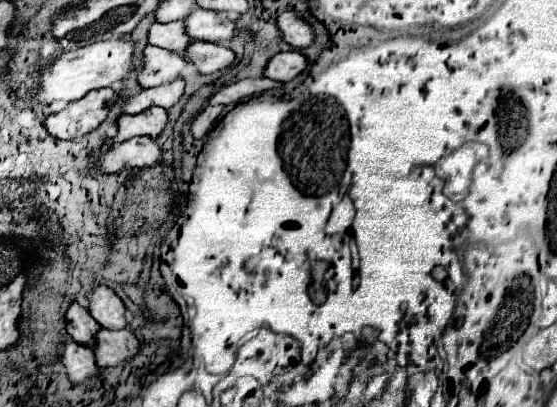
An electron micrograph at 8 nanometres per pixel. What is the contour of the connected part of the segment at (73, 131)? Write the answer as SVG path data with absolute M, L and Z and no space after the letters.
M114 89L90 91L84 99L50 115L44 125L48 127L48 133L58 139L78 139L98 129L110 111L110 105L116 105L118 101L120 93Z

